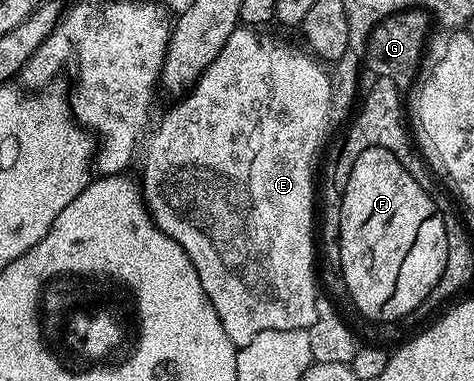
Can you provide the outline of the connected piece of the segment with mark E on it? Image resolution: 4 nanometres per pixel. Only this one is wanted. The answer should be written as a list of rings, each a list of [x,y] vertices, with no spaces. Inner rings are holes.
[[[237,27],[226,39],[226,47],[218,51],[218,59],[206,67],[206,71],[195,85],[179,98],[180,101],[160,121],[160,126],[152,133],[148,141],[148,150],[144,153],[144,174],[138,177],[144,203],[152,222],[170,239],[182,247],[198,273],[202,291],[214,307],[222,323],[222,331],[239,347],[250,343],[254,335],[262,331],[294,331],[308,329],[316,318],[316,273],[312,264],[316,261],[316,249],[312,246],[312,164],[316,161],[316,152],[320,149],[320,140],[324,129],[329,128],[328,112],[332,98],[332,79],[329,70],[317,58],[307,52],[299,53],[280,41],[270,41],[259,37],[259,32],[248,27]]]

